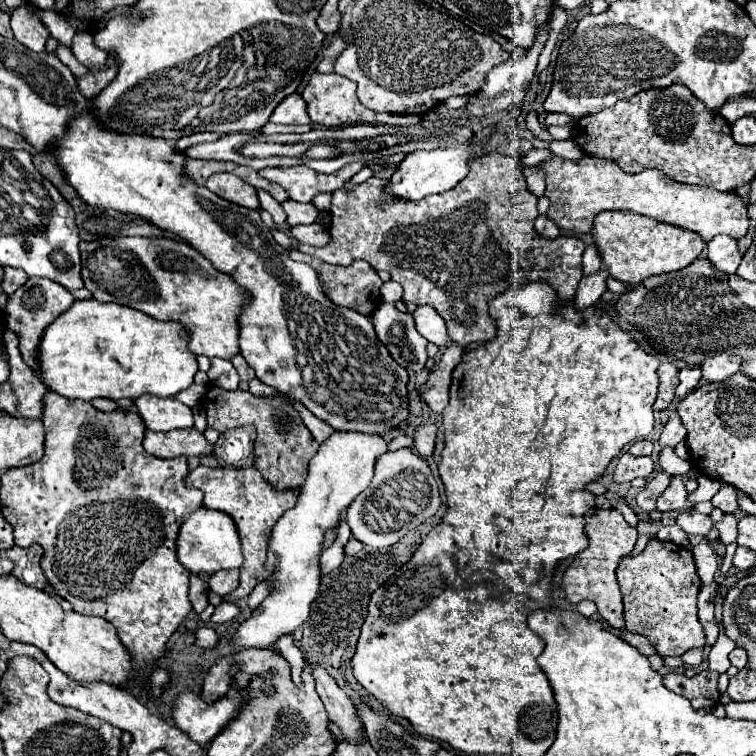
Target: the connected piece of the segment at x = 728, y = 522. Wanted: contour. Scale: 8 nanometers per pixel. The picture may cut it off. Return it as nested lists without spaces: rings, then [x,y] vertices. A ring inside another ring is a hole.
[[[725,514],[725,544],[733,544],[737,538],[737,520],[735,516]]]

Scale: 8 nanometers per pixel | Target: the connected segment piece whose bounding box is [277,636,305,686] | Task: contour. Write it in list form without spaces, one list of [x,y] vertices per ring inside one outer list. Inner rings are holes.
[[[287,636],[287,638],[281,638],[281,642],[277,642],[277,650],[279,654],[289,662],[291,670],[291,678],[297,686],[303,686],[303,680],[301,680],[301,668],[303,668],[303,656],[301,656],[301,650],[295,646],[294,637]]]

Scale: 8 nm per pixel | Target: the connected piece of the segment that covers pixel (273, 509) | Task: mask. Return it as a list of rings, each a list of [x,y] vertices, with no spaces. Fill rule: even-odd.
[[[197,466],[195,470],[189,472],[185,482],[187,482],[187,486],[199,488],[205,494],[205,498],[203,498],[205,508],[221,510],[221,512],[225,512],[233,518],[233,522],[237,526],[237,532],[239,532],[239,538],[241,538],[241,548],[243,548],[245,562],[239,568],[241,584],[231,596],[227,596],[227,600],[235,602],[239,598],[247,598],[247,594],[253,590],[253,586],[257,586],[259,582],[265,580],[265,570],[261,570],[261,562],[265,560],[269,530],[275,526],[277,518],[281,518],[281,514],[285,510],[295,506],[297,494],[293,490],[285,490],[285,492],[275,490],[269,482],[263,480],[259,470],[255,470],[255,468],[239,470],[239,468],[233,468],[233,466],[225,466],[225,468]]]

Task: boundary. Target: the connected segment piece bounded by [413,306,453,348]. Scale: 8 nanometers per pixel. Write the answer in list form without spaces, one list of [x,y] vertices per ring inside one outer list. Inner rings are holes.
[[[421,306],[421,308],[415,310],[413,318],[415,318],[415,322],[417,322],[419,334],[421,334],[423,338],[427,338],[429,342],[433,342],[435,346],[445,348],[445,346],[451,346],[451,344],[453,344],[453,340],[449,338],[445,320],[443,320],[433,308]]]

